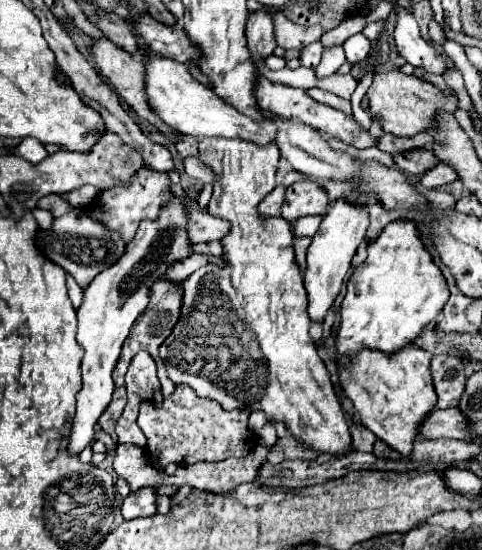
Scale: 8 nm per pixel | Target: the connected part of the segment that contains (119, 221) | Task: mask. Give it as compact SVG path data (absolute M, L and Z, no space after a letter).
M143 167L129 179L127 187L115 185L115 187L111 187L107 191L97 193L97 197L93 199L91 209L87 211L87 215L93 221L105 225L107 229L119 233L125 243L131 243L139 223L145 221L145 219L157 219L161 209L173 199L173 193L171 193L169 185L171 185L171 179L167 177L167 173L157 173L153 169Z

